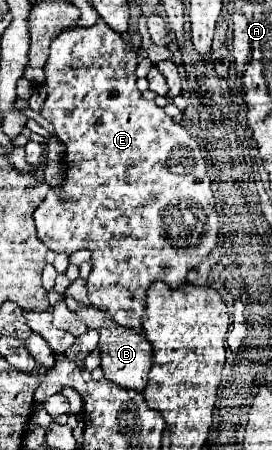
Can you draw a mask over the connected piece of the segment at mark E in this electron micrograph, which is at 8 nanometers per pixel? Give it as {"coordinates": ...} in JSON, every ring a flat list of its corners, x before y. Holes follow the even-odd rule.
{"coordinates":[[102,19,90,29,76,27,74,31,64,31,52,41,46,63,48,97,40,115,54,125,58,139,66,147,62,161,68,169,62,193,68,201,62,203,50,191,34,211,34,221,38,239,50,251,66,255,82,247,92,251,94,269,88,277,90,303,106,311,122,327,142,333,140,321,146,289,155,281,168,283,172,289,186,281,186,273,206,257,210,247,216,247,214,235,218,243,218,209,214,207,214,195,210,195,214,175,208,169,208,157,180,123,174,123,156,103,142,99,136,87,136,65,132,47],[176,231,198,231,198,235,182,251,176,243]]}

